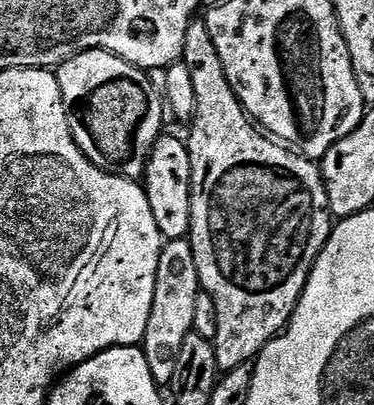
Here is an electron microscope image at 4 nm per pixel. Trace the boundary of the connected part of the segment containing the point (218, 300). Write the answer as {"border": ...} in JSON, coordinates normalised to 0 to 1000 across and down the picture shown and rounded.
{"border":[[[516,49],[505,59],[487,153],[505,170],[527,237],[524,279],[508,299],[513,333],[497,341],[513,417],[500,590],[513,602],[537,719],[572,741],[583,770],[572,852],[583,909],[596,919],[693,884],[719,844],[767,807],[845,635],[888,580],[893,541],[877,514],[858,412],[698,326],[663,289],[626,217],[615,217],[615,198],[604,198],[594,148],[583,148],[572,99],[561,99],[553,52]]]}

